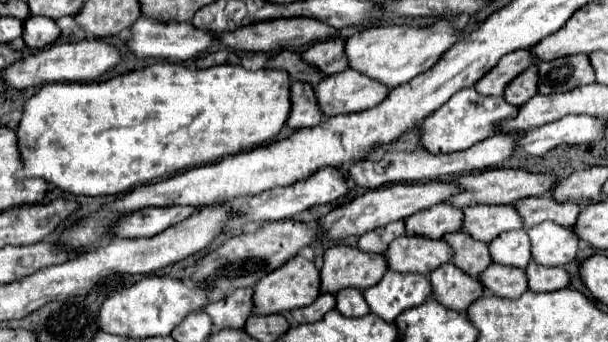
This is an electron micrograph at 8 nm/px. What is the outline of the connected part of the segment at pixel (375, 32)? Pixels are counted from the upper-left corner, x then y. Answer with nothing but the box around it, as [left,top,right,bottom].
[345,21,457,89]

